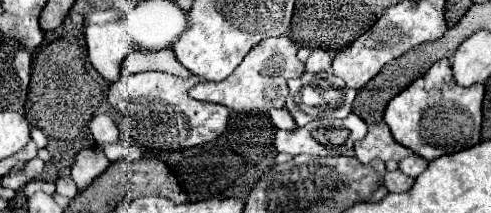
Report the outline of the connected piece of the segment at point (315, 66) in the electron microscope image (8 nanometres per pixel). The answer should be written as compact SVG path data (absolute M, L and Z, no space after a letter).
M313 49L305 67L309 73L321 73L321 71L331 71L331 53L325 49Z

